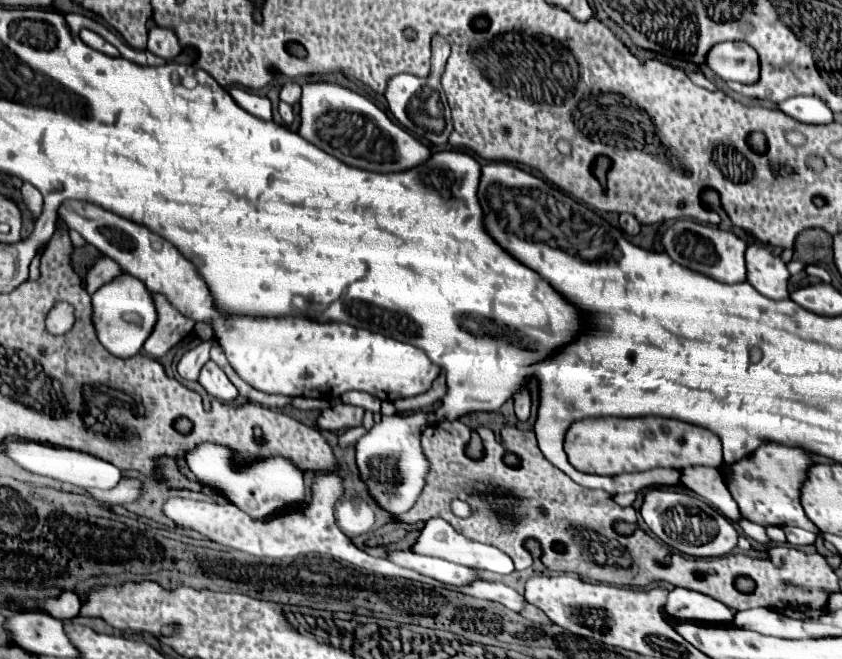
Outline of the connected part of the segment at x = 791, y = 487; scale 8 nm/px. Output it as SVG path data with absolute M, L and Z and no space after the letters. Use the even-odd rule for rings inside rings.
M764 443L760 449L756 449L750 457L740 459L732 465L732 481L728 483L728 489L734 497L734 501L740 507L740 513L762 527L776 525L776 527L802 527L812 533L820 533L816 525L806 517L802 505L800 505L800 489L806 481L808 469L814 465L814 459L810 451L800 447L786 447L780 443Z

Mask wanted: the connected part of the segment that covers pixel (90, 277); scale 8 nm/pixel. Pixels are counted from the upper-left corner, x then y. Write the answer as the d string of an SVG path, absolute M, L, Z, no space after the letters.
M100 253L94 261L94 265L86 273L86 291L92 295L96 289L106 285L108 281L114 281L116 277L120 277L120 273L124 273L122 267L116 261L112 261L110 257Z

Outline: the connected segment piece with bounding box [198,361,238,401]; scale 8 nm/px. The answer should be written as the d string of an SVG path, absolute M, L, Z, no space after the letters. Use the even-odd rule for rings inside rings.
M208 361L202 367L198 383L206 389L208 395L212 395L220 401L232 401L238 395L236 387L230 383L230 379L224 375L224 371L214 361Z

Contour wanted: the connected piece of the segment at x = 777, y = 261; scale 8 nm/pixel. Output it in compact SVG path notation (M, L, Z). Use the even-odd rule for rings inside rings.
M752 243L746 249L748 283L762 295L770 299L788 299L788 279L790 273L780 255L770 253L760 243Z

